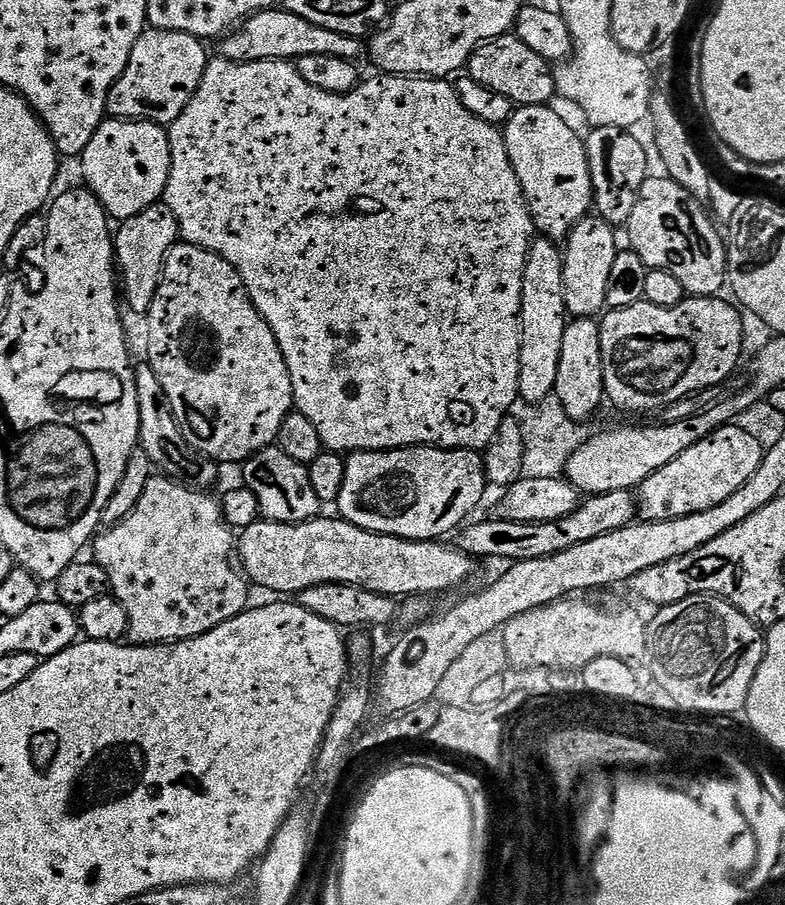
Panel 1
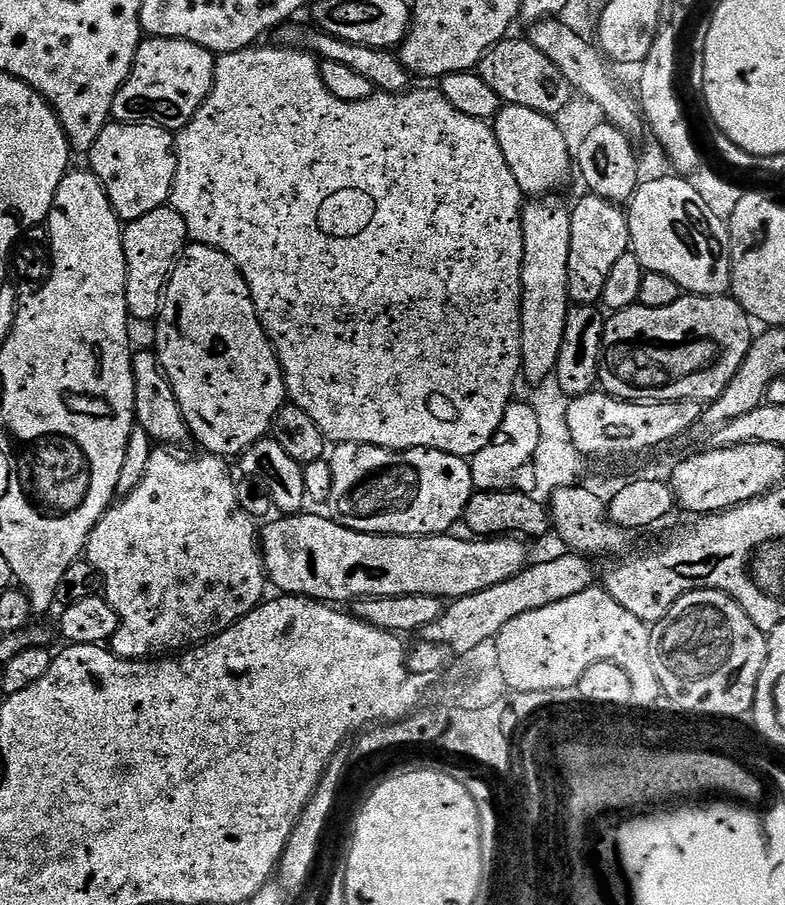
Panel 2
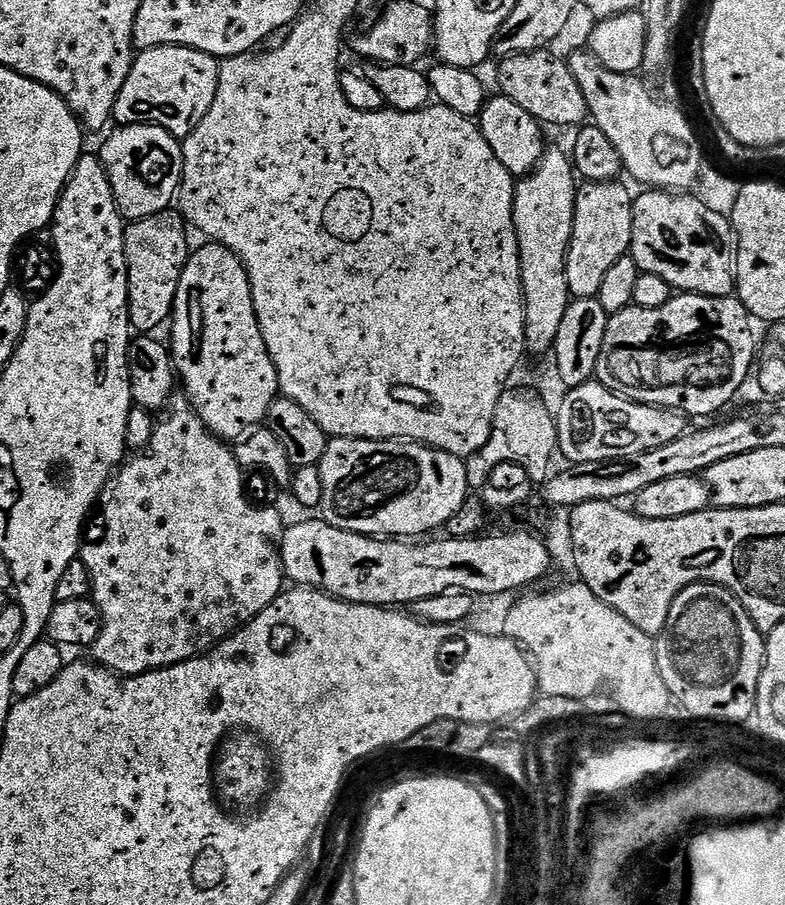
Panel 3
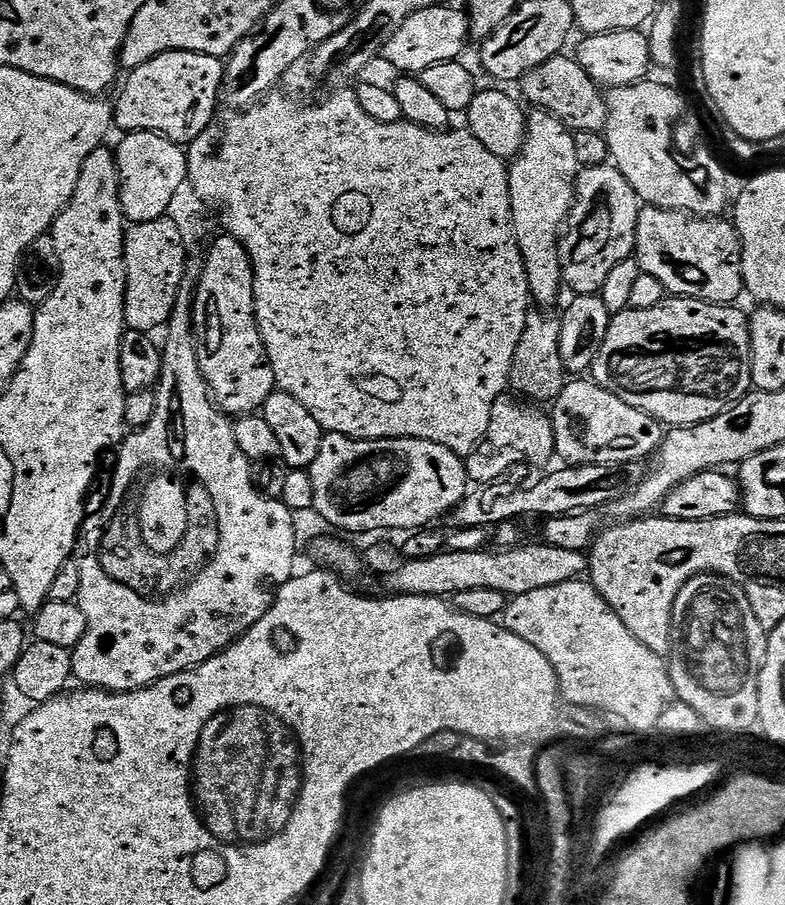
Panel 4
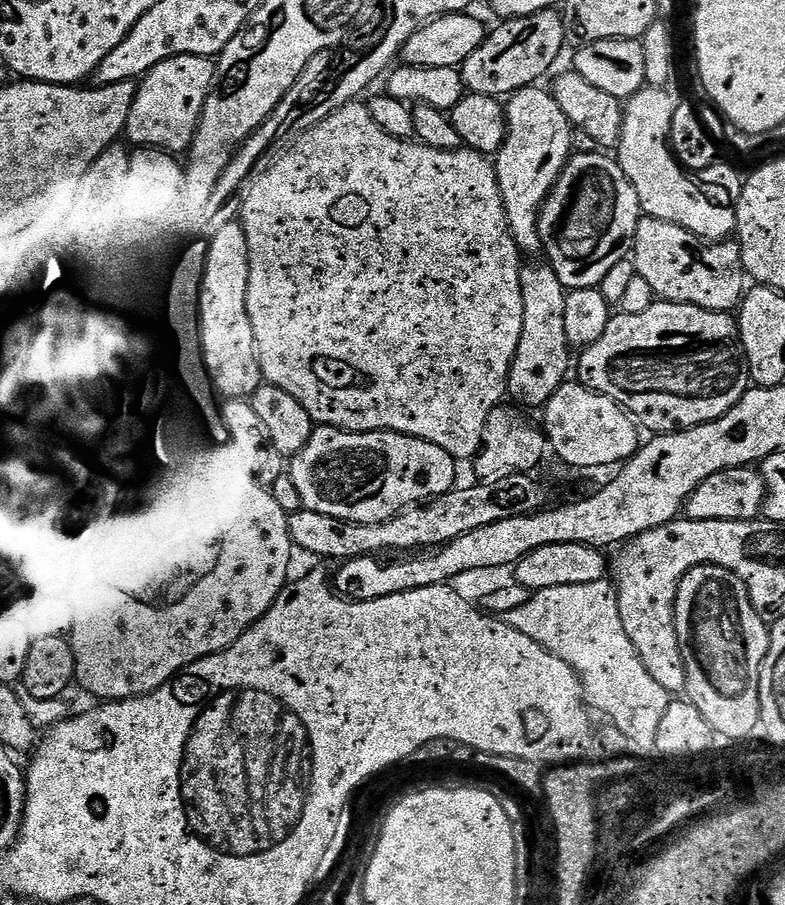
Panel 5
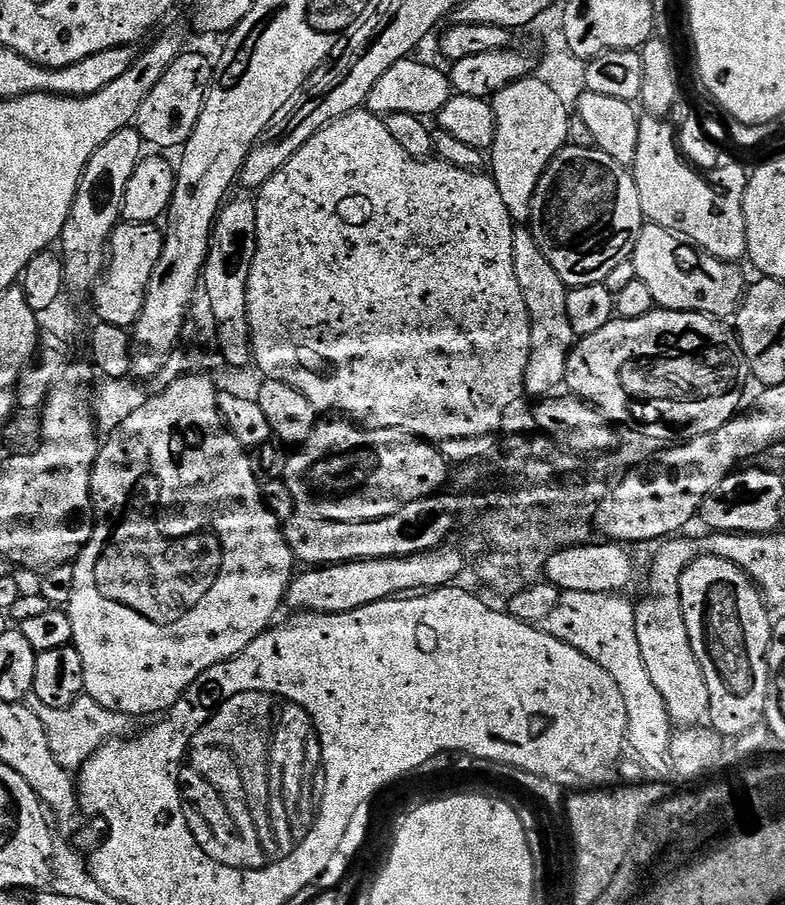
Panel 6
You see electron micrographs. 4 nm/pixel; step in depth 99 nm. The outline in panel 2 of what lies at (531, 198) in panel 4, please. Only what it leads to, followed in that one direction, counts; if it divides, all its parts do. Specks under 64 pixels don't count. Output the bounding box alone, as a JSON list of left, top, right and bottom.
[520,197,572,382]

